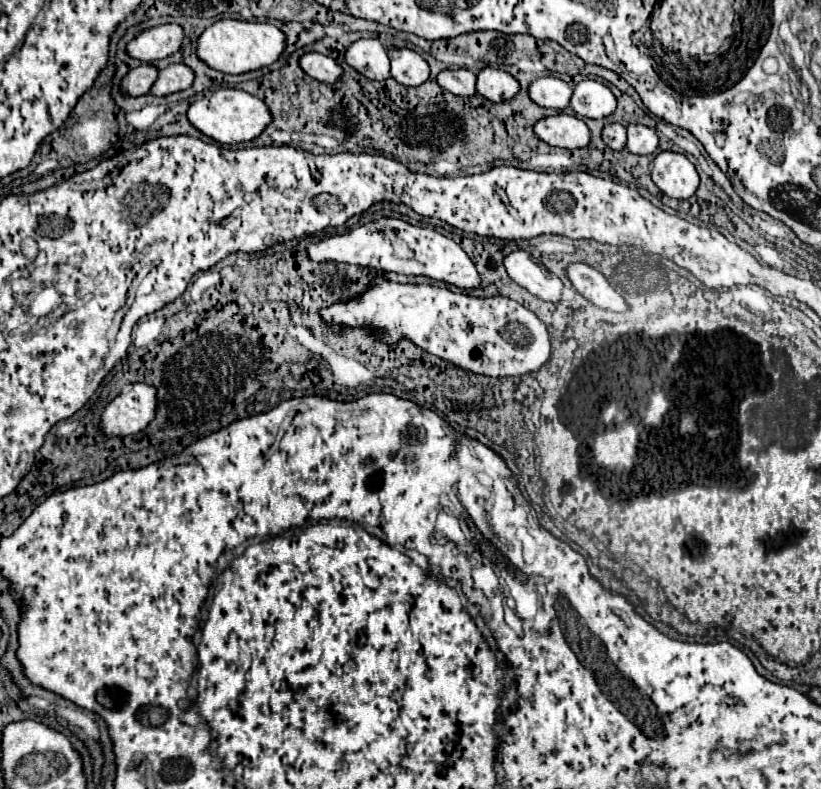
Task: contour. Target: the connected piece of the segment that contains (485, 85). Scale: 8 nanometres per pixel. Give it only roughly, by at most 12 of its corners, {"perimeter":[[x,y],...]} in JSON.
{"perimeter":[[485,67],[477,93],[493,103],[513,99],[521,89],[507,71]]}

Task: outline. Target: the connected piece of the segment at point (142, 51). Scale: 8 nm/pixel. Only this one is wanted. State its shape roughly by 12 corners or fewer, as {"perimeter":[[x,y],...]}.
{"perimeter":[[159,25],[137,35],[127,53],[143,63],[181,49],[183,27]]}

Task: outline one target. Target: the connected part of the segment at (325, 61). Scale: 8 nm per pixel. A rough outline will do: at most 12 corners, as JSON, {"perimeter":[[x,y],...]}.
{"perimeter":[[315,51],[301,55],[301,69],[321,83],[335,83],[343,67]]}

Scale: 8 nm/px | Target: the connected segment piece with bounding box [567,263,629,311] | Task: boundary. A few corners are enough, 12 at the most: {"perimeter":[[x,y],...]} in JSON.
{"perimeter":[[571,263],[573,287],[593,305],[627,311],[627,301],[585,263]]}

